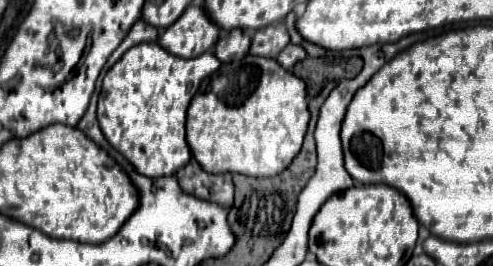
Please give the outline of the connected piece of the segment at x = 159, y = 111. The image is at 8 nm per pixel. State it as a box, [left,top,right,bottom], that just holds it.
[97,40,221,176]

